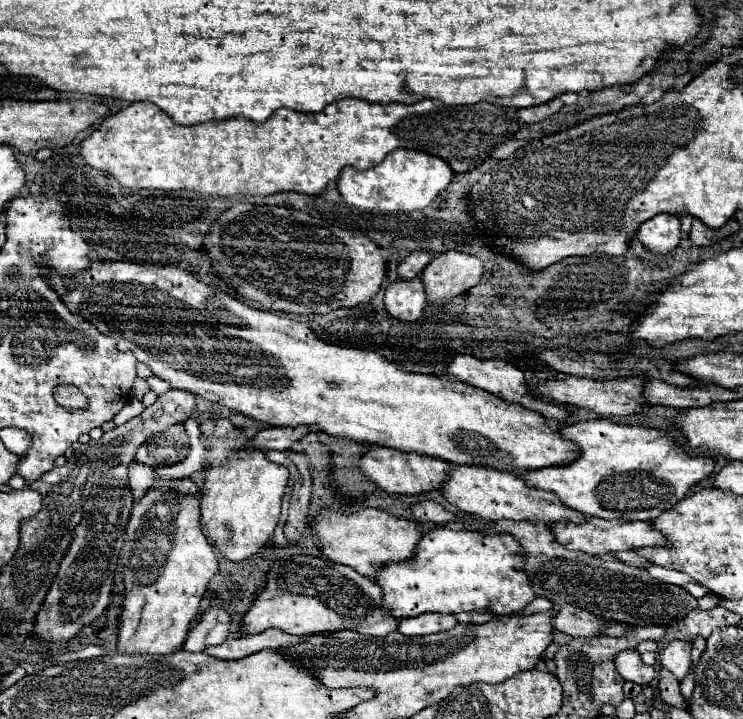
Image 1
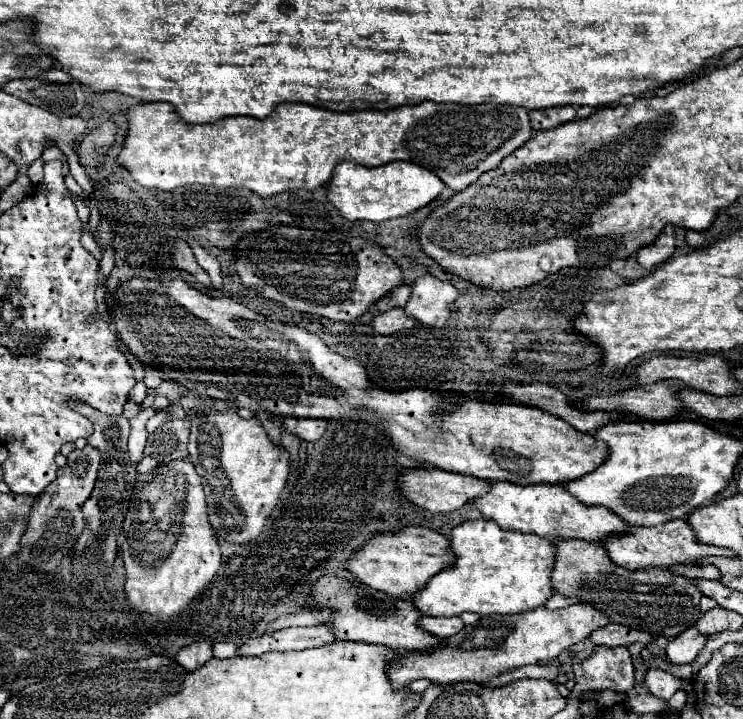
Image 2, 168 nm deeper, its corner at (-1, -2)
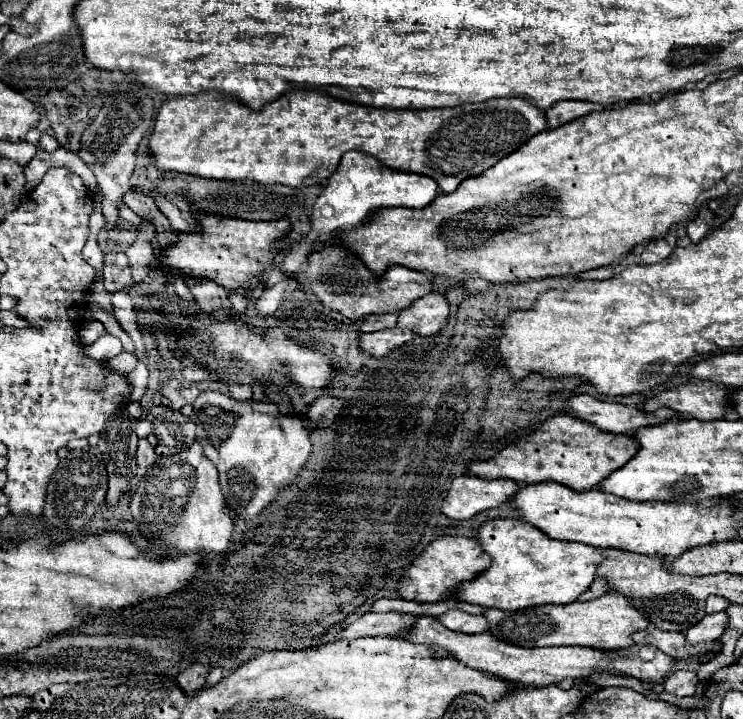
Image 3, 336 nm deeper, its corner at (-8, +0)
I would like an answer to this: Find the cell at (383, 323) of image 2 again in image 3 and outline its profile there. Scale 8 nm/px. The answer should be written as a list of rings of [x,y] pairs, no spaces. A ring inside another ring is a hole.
[[[382,329],[382,331],[374,331],[374,333],[362,333],[360,335],[360,347],[376,357],[386,355],[392,347],[408,343],[414,337],[414,333],[410,329],[402,331],[402,329]]]

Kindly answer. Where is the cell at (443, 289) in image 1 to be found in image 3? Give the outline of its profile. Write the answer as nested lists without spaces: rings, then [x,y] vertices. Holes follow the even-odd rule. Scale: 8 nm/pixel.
[[[432,291],[414,301],[410,307],[406,307],[400,313],[398,327],[408,327],[420,335],[434,335],[440,331],[448,315],[450,315],[450,305],[444,293]]]

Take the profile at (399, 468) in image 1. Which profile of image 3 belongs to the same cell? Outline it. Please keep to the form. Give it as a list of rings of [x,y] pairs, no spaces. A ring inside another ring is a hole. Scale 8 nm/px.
[[[474,475],[454,477],[442,513],[452,519],[470,519],[480,511],[498,507],[516,493],[518,485],[510,479],[480,479]]]

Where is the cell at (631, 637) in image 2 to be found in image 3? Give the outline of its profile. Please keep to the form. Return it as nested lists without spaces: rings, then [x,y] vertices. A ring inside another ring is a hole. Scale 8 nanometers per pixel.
[[[654,627],[644,629],[644,631],[634,631],[632,641],[636,645],[648,645],[650,643],[674,659],[692,659],[700,653],[708,653],[708,651],[716,653],[722,649],[720,641],[714,641],[708,647],[706,645],[698,645],[698,647],[686,645],[686,639],[682,633],[668,633],[668,631],[660,631]]]

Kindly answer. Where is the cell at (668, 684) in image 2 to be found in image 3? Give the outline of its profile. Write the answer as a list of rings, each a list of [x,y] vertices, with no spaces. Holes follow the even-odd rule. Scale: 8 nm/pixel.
[[[674,671],[670,677],[664,679],[664,691],[676,697],[688,697],[696,693],[698,677],[694,671]]]

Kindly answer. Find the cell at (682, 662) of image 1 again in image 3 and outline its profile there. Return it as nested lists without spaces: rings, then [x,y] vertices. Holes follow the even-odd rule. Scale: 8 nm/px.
[[[726,611],[720,613],[712,613],[706,615],[700,623],[692,625],[686,631],[686,641],[690,645],[700,645],[700,643],[710,643],[710,641],[718,641],[720,635],[726,629]]]

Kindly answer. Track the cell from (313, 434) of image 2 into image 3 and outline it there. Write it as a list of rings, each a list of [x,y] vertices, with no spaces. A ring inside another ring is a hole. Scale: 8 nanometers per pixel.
[[[322,395],[314,403],[308,405],[306,415],[308,415],[308,419],[310,419],[310,423],[314,427],[326,429],[326,427],[330,427],[334,423],[334,419],[340,413],[342,405],[344,405],[344,399],[338,399],[334,395]]]

